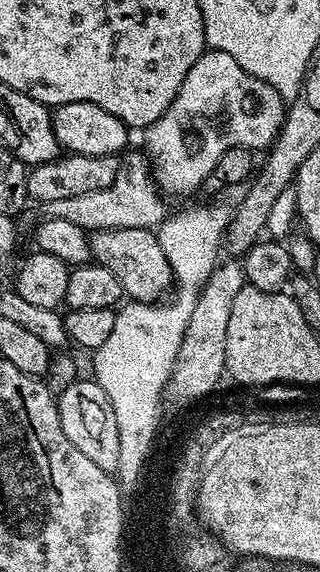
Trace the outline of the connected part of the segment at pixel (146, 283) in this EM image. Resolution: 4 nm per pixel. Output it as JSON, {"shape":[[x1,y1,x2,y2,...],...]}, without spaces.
{"shape":[[102,229,91,232,88,236,92,259,101,263,122,285,125,296,137,303,155,303,163,300,173,290,174,280,170,261,166,261,166,253,162,253,162,245,158,241,156,231,142,229]]}

